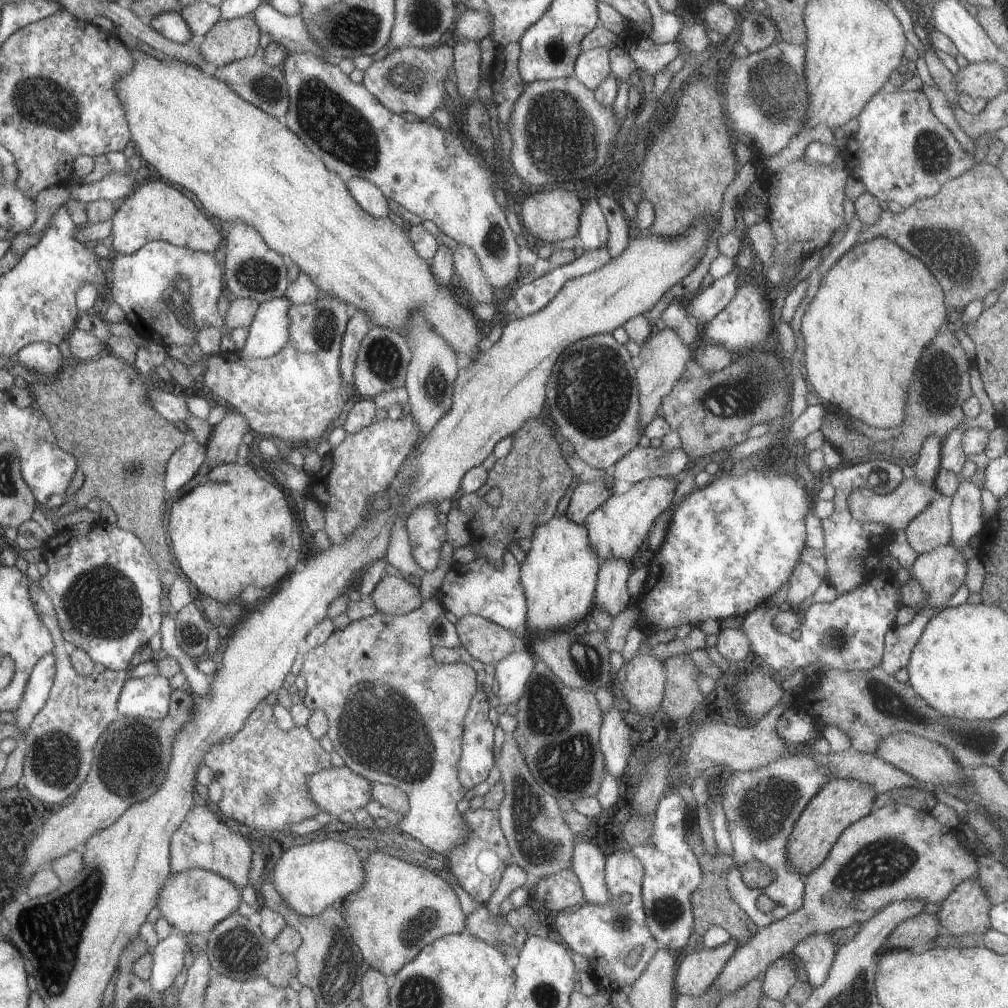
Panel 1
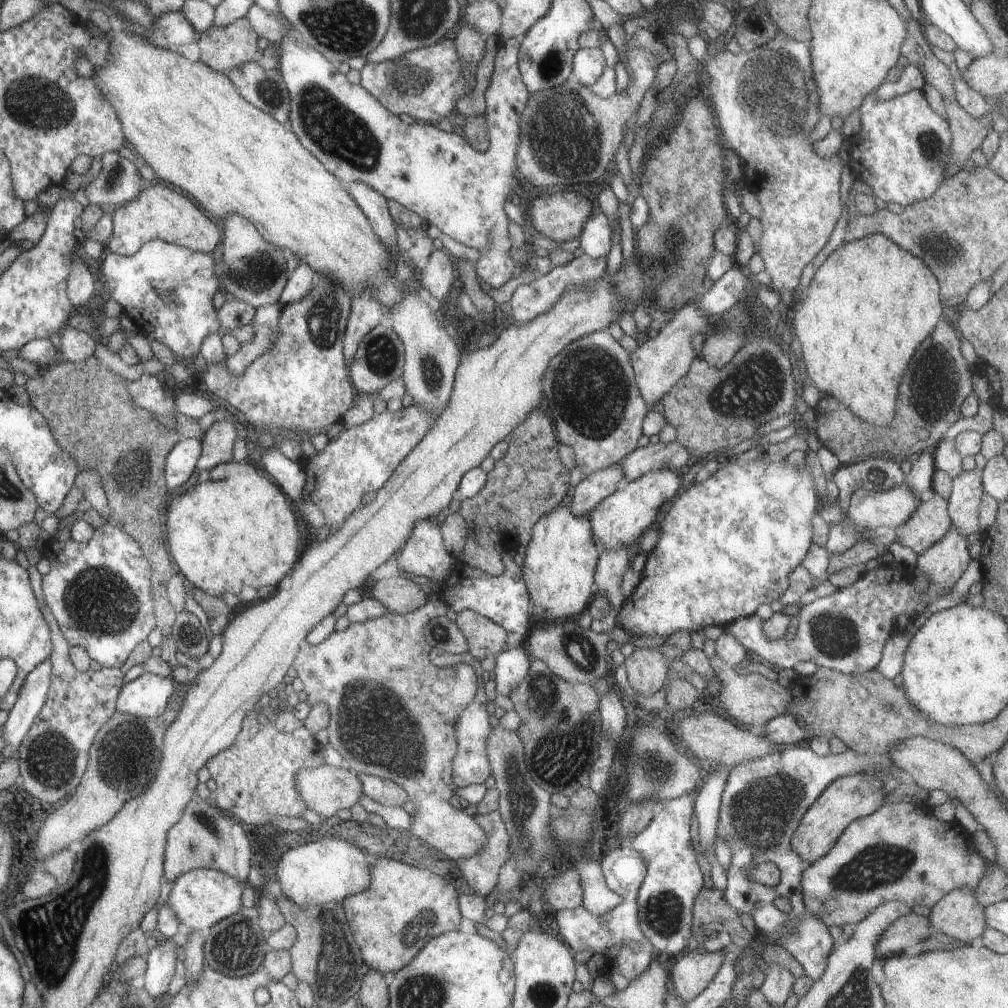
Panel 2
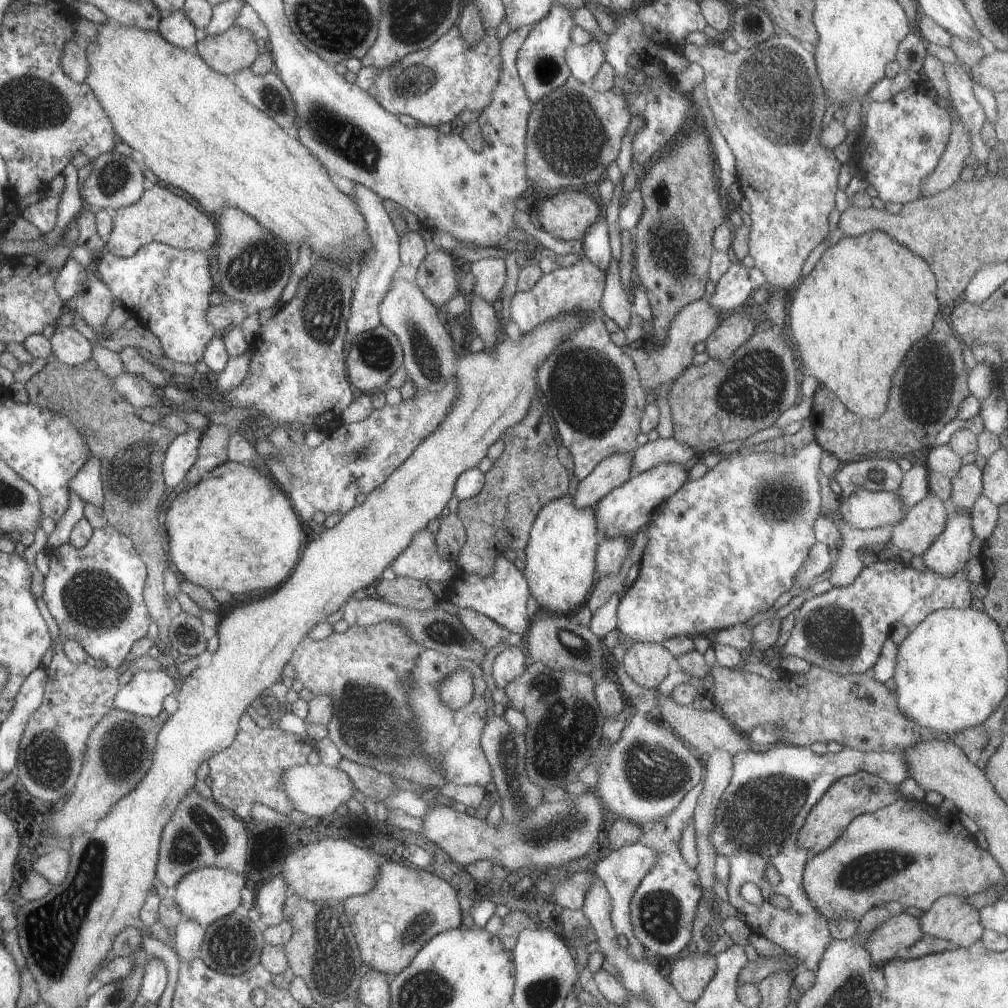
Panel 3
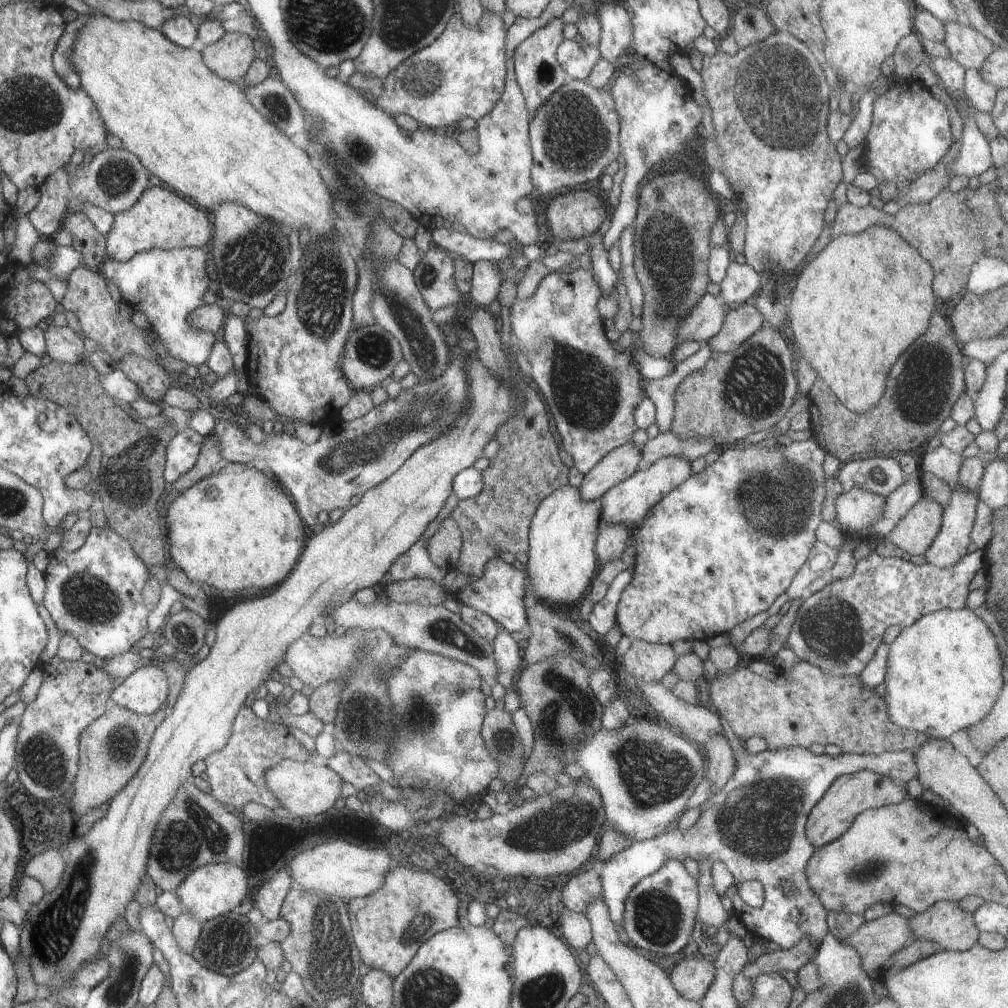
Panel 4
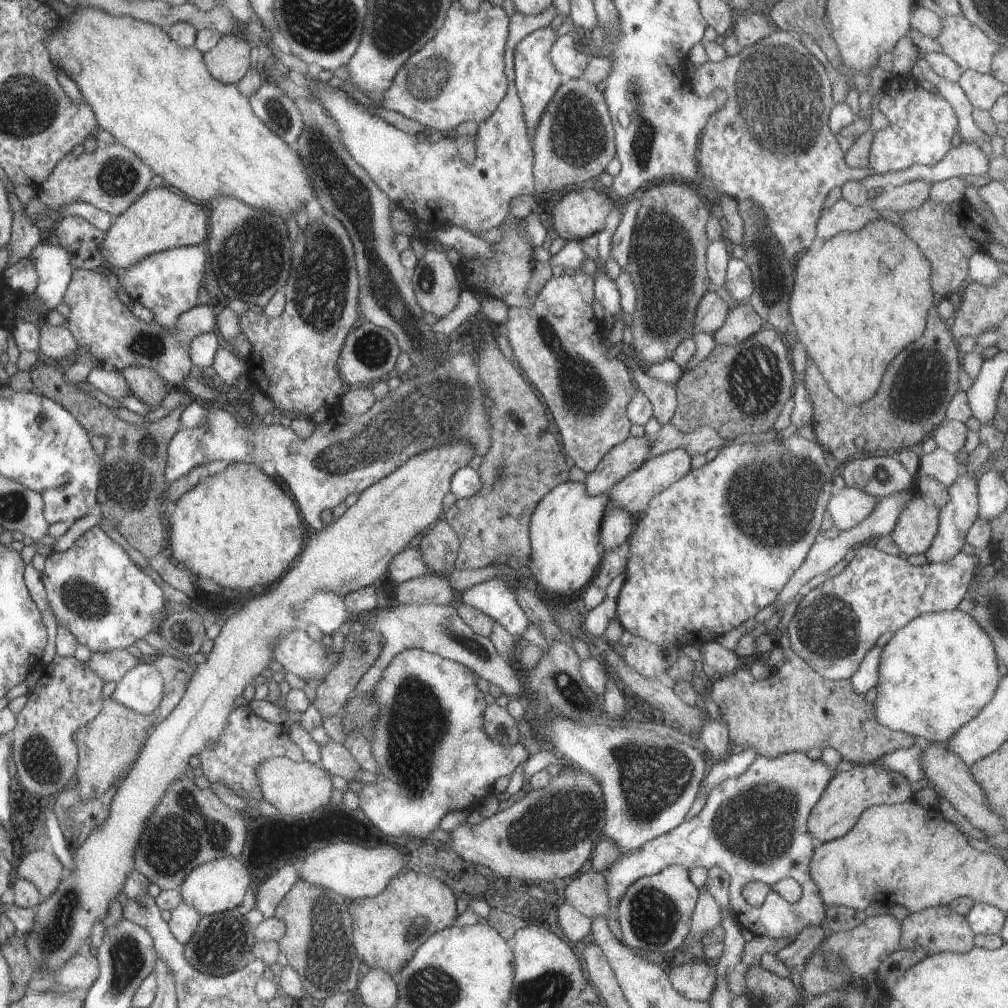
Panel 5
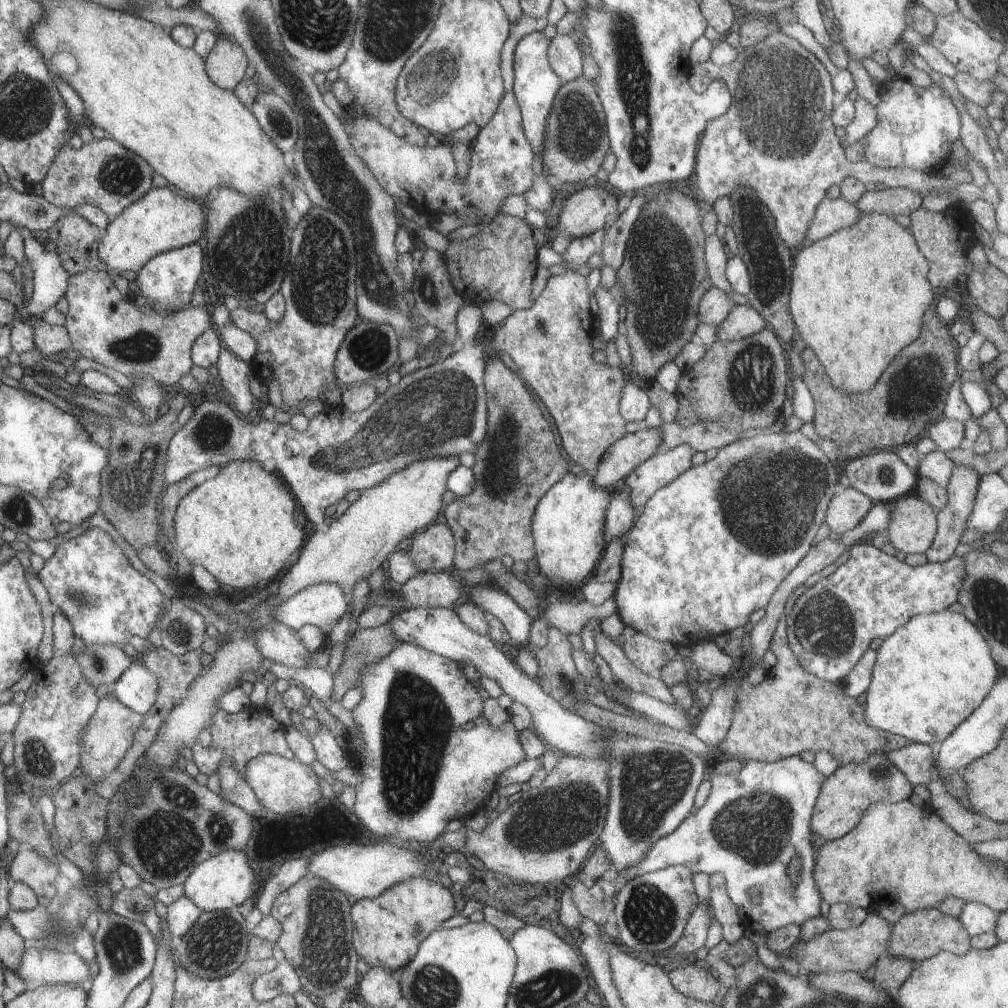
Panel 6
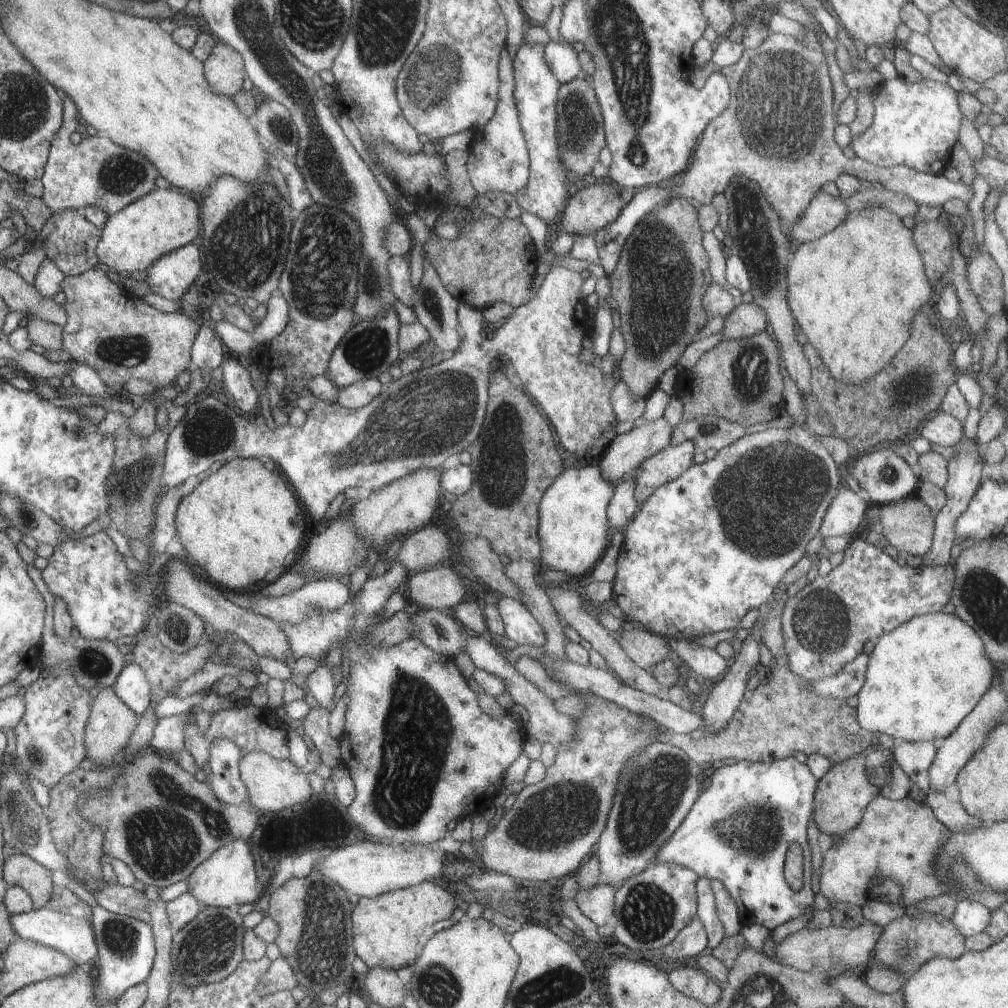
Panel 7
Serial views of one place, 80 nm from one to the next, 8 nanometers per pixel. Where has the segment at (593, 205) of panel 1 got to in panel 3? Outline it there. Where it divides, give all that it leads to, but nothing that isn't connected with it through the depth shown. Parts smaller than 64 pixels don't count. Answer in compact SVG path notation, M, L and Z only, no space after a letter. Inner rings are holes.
M599 219L594 226L588 228L588 232L582 238L584 254L588 261L591 261L600 272L606 276L610 262L612 262L612 252L609 240L609 226L604 219Z

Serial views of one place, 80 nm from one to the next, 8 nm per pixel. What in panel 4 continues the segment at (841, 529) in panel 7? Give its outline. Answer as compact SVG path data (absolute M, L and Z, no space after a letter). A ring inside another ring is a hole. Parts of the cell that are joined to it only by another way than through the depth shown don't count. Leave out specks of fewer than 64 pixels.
M862 488L845 490L836 498L836 522L843 532L860 532L872 526L884 512L886 497Z

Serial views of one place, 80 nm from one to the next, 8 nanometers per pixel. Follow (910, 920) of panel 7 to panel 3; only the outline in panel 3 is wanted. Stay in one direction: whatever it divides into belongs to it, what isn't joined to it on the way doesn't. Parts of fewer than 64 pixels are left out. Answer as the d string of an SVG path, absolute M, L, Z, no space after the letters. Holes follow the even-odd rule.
M944 896L918 918L925 936L948 940L958 948L969 948L980 940L984 926L974 906L964 896Z

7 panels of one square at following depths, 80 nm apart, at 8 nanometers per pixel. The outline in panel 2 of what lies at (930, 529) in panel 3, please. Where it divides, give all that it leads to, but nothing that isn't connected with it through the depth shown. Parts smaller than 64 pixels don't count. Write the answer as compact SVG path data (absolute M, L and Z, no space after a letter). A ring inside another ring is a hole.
M936 494L931 500L922 501L908 522L897 529L895 545L908 547L917 555L923 555L942 540L952 526L948 502Z

